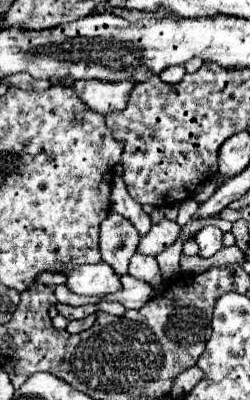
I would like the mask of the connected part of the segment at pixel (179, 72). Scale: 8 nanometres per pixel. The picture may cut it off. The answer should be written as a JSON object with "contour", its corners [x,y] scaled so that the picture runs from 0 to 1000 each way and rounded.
{"contour":[[[740,163],[676,168],[676,173],[660,173],[660,183],[644,183],[636,193],[644,193],[644,203],[660,203],[660,208],[708,208],[708,203],[724,203],[724,198],[740,193]]]}

